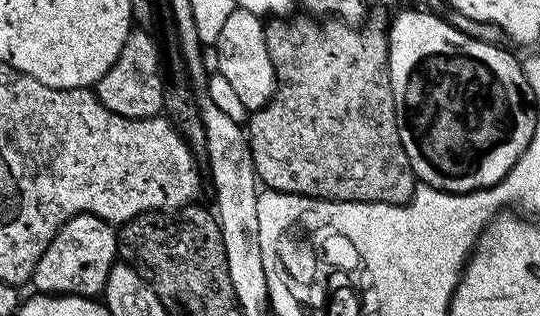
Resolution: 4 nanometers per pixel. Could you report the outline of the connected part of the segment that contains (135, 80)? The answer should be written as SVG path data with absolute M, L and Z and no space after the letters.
M147 30L131 31L125 38L125 46L121 46L121 54L117 54L117 62L113 62L113 66L109 66L107 73L93 86L96 98L105 110L113 110L113 114L121 114L130 120L153 118L164 111L165 64L151 35Z

